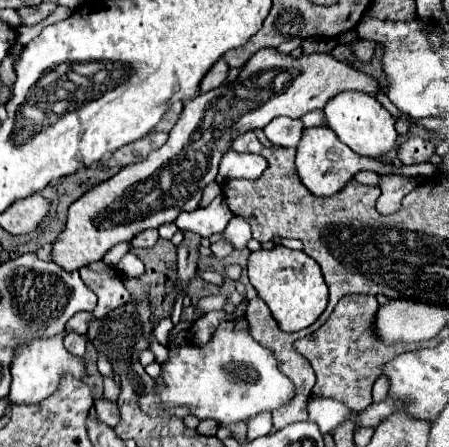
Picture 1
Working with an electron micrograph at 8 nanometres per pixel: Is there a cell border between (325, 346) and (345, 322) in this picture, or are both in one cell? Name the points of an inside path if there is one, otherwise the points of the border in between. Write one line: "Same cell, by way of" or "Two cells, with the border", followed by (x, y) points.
Same cell, by way of (322, 343)

